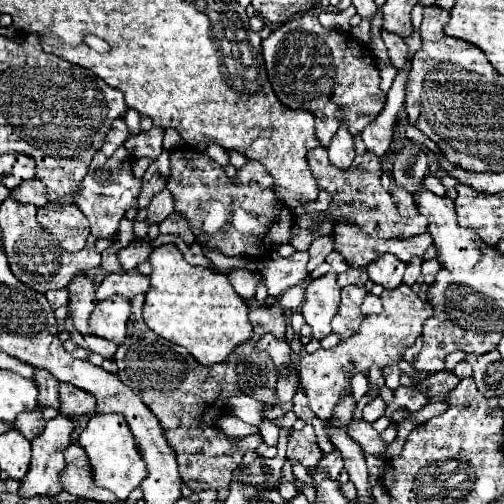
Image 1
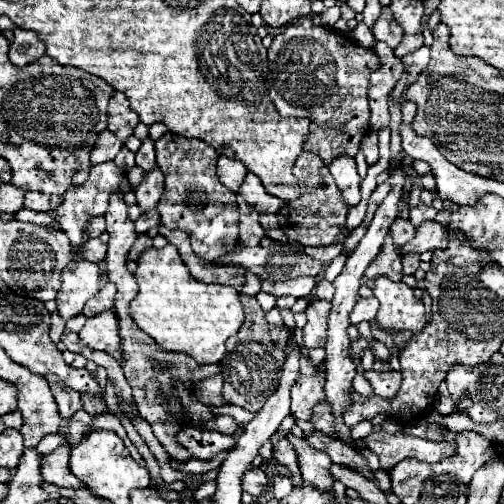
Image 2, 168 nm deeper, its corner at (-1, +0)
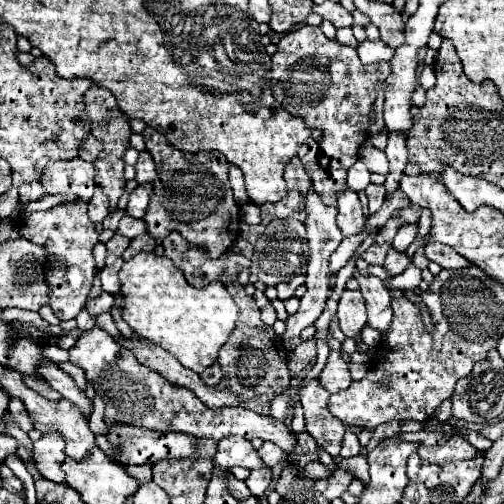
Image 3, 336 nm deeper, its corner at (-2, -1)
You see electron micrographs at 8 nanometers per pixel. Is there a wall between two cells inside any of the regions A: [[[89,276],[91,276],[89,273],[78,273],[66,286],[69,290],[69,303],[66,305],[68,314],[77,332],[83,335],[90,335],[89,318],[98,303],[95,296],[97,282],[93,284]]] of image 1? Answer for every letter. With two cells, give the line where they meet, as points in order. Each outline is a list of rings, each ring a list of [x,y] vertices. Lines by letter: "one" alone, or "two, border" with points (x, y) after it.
A: one

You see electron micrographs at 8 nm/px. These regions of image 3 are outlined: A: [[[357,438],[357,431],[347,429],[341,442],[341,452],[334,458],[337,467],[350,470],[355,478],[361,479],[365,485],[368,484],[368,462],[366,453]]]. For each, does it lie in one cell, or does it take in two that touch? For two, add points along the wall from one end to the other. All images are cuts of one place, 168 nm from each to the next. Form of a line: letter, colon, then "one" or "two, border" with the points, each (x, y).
A: two, border (364, 452), (349, 458), (338, 456)

